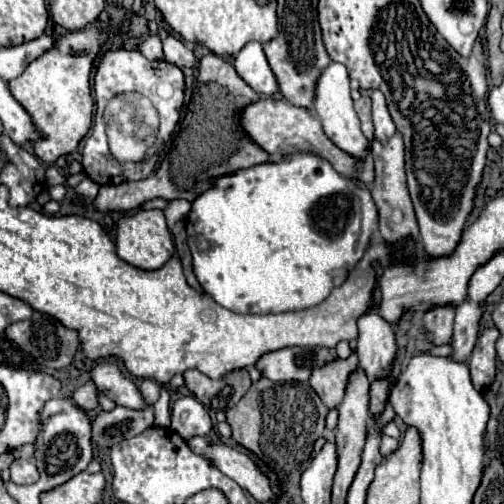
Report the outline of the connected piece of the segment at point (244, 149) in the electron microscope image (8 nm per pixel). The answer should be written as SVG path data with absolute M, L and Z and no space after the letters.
M214 53L200 57L198 87L200 87L200 95L196 95L194 101L190 103L190 111L186 113L182 121L174 147L170 149L160 169L140 181L126 181L120 185L102 185L98 197L94 199L94 207L98 211L128 213L138 209L144 201L150 201L156 197L162 197L166 201L172 201L178 197L194 201L200 193L204 193L210 187L212 179L268 161L268 153L262 151L258 145L254 145L250 137L244 133L244 129L240 127L242 109L248 103L258 101L260 95L238 77L234 67L226 59Z

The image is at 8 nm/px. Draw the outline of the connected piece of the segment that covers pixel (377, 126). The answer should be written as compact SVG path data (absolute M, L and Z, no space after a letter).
M372 91L372 121L374 121L374 139L380 143L386 143L390 135L396 133L396 127L392 123L392 117L386 107L386 99L380 91Z

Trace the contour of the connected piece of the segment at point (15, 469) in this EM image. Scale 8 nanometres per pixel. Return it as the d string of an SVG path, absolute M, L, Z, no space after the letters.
M16 459L10 465L10 473L12 473L12 481L18 485L32 485L38 481L38 469L34 467L34 461L28 459Z

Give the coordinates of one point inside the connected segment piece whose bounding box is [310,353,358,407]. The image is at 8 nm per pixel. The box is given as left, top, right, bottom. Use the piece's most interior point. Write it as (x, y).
(329, 381)

